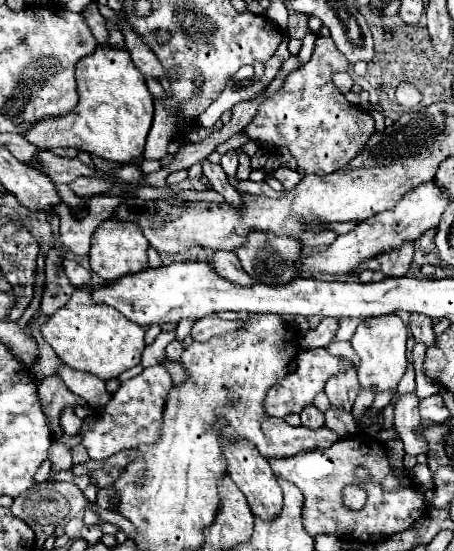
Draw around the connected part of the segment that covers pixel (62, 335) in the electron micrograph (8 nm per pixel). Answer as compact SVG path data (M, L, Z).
M76 289L70 301L42 325L42 337L56 351L62 363L70 365L72 369L92 373L102 381L114 379L122 371L136 367L146 347L144 329L128 321L116 309L108 305L96 305L90 289Z

